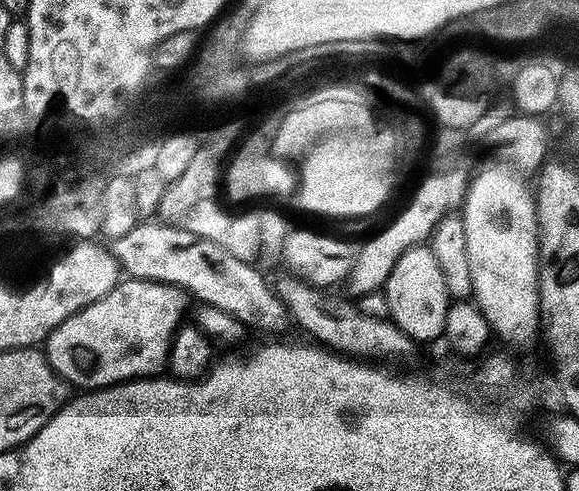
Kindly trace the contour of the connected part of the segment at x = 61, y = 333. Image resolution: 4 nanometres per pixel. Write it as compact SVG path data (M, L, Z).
M124 278L109 293L105 293L105 297L93 301L93 305L81 309L57 325L57 329L45 341L47 360L52 369L72 388L102 389L133 379L158 376L168 366L171 343L184 322L183 314L187 311L187 303L189 304L189 296L179 287L144 279Z

